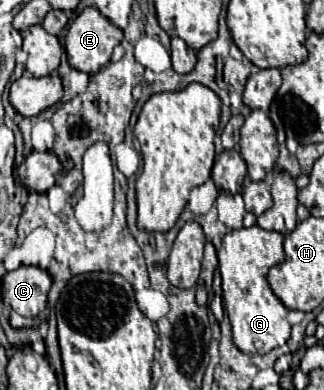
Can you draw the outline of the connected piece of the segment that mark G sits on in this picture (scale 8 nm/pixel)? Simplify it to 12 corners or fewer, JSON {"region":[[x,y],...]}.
{"region":[[232,230],[218,250],[232,340],[266,354],[290,338],[266,274],[284,234]]}

